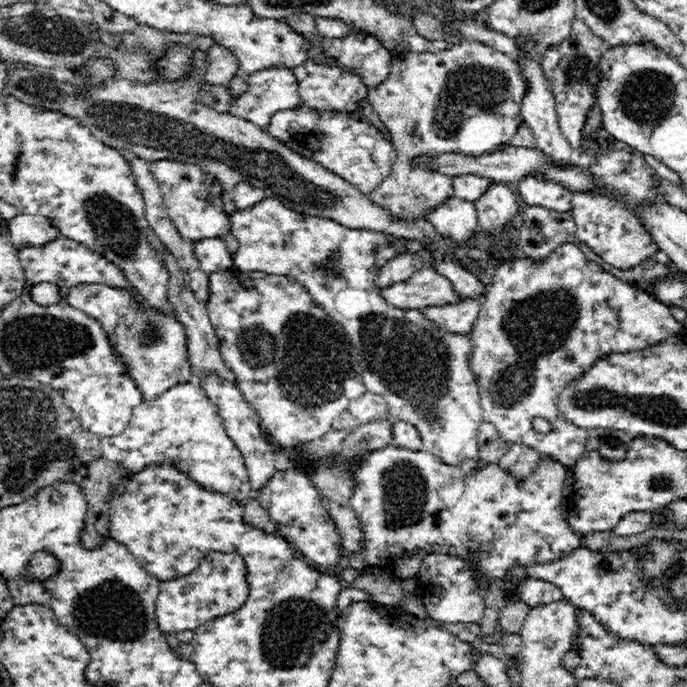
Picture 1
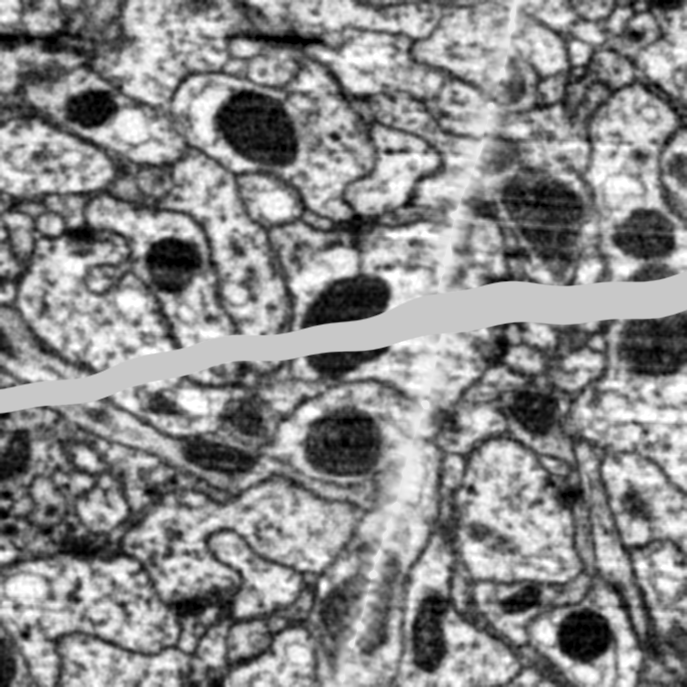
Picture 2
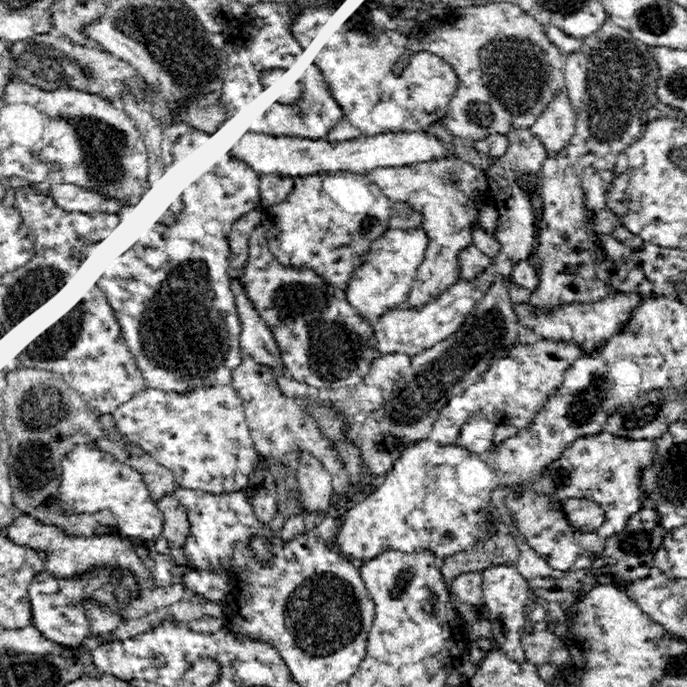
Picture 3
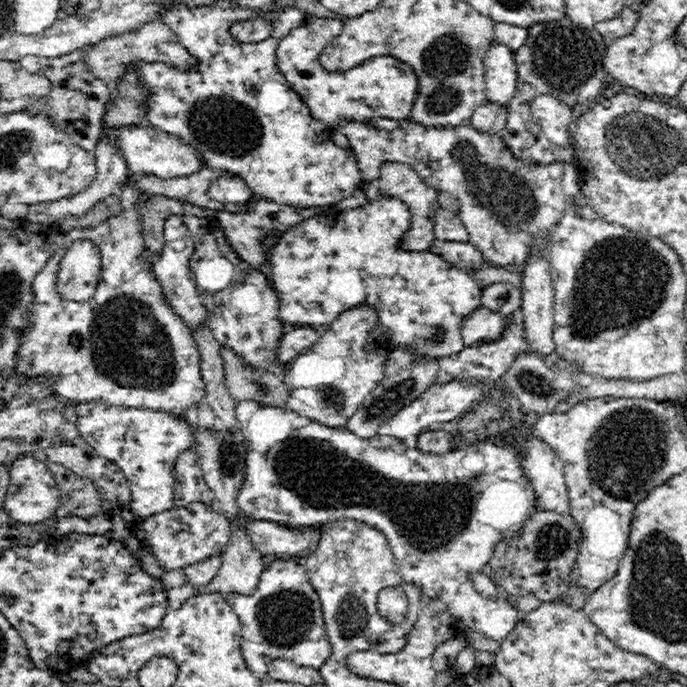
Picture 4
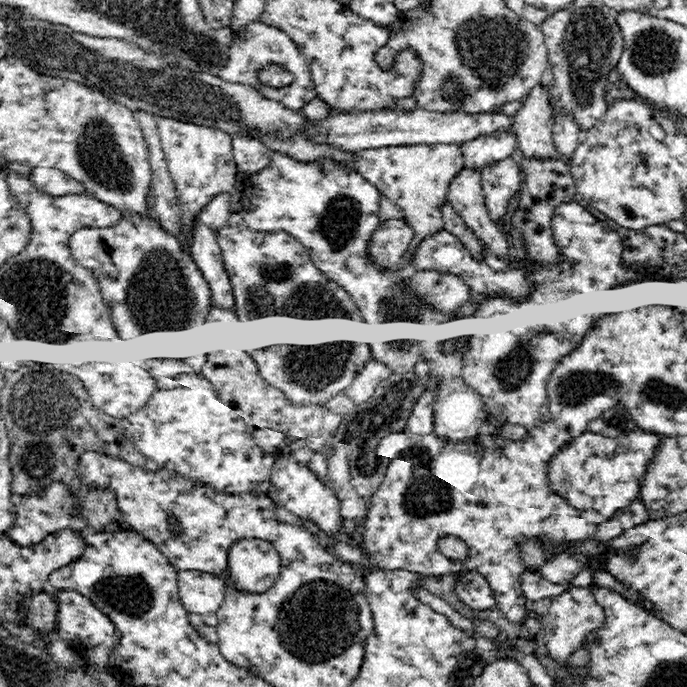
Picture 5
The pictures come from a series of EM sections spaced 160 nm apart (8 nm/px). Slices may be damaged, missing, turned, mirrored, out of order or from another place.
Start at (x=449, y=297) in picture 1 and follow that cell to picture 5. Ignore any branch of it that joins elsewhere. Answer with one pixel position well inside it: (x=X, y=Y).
(x=443, y=251)

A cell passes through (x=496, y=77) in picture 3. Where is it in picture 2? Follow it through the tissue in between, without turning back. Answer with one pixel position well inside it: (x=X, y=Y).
(x=484, y=46)

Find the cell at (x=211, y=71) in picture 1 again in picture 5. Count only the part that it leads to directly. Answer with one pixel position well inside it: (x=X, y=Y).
(x=218, y=10)

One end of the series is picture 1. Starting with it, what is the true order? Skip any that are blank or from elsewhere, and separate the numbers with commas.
1, 5, 3, 4, 2

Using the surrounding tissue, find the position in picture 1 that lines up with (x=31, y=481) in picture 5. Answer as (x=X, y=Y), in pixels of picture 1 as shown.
(x=10, y=503)

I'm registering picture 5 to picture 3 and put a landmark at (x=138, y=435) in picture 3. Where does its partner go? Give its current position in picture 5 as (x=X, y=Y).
(x=141, y=436)

